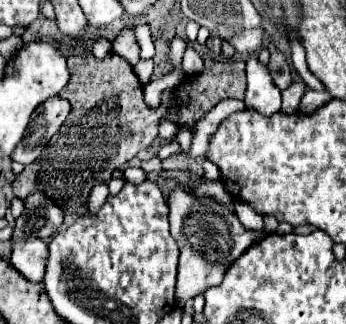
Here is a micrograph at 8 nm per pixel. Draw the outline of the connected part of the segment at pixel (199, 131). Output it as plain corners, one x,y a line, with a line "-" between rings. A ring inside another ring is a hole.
224,99
220,101
214,109
210,109
208,113
204,113
204,117
200,121
196,121
196,129
192,133
192,145
190,145
190,151
188,151
188,157
190,159
196,159
196,157
204,157
206,151
208,151
208,141
210,137
216,133
218,125
228,117
232,115
234,111
240,111
244,109
246,105
238,99

